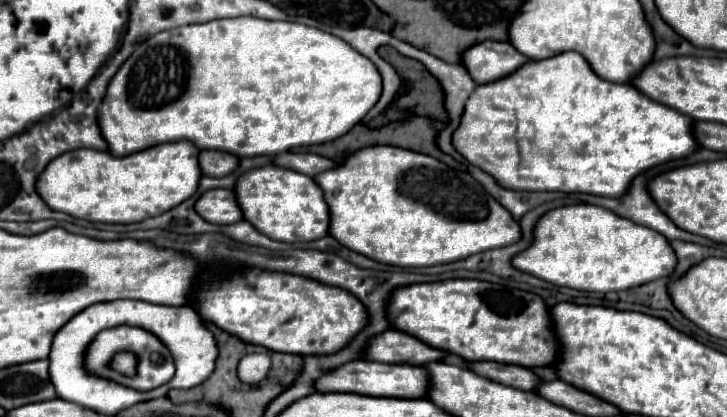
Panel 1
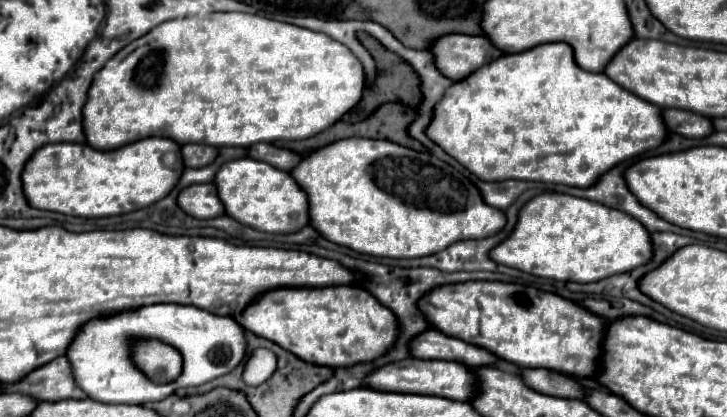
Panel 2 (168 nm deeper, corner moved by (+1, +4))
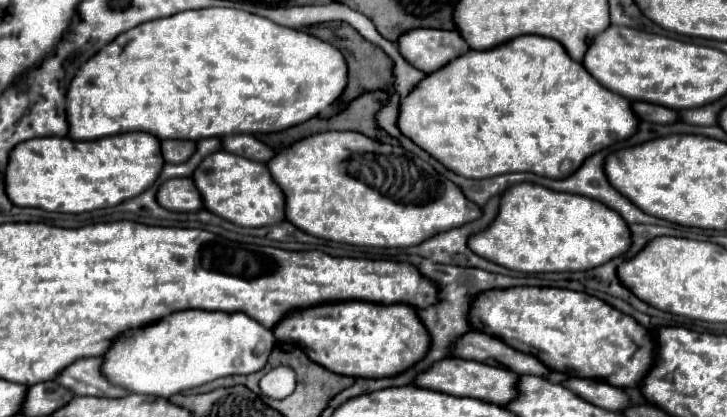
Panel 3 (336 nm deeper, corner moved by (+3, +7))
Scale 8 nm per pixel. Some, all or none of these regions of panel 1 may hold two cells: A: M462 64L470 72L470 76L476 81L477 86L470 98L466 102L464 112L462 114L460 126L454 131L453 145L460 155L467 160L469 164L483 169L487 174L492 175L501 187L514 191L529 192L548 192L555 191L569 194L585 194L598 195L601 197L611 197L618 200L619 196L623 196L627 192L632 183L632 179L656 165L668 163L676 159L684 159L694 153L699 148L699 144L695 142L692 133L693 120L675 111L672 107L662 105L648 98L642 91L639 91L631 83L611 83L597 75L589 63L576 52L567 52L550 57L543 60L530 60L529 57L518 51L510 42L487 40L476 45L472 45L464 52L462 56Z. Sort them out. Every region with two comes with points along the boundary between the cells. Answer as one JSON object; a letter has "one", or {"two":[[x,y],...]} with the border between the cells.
{"A":{"two":[[531,60],[508,76],[477,85]]}}

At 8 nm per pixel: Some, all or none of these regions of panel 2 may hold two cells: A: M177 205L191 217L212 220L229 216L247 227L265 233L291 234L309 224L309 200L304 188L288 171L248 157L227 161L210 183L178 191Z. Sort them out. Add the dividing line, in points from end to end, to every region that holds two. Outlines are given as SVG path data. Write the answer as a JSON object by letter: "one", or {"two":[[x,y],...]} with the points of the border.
{"A":{"two":[[212,182],[216,189],[216,194],[223,204],[224,215]]}}

